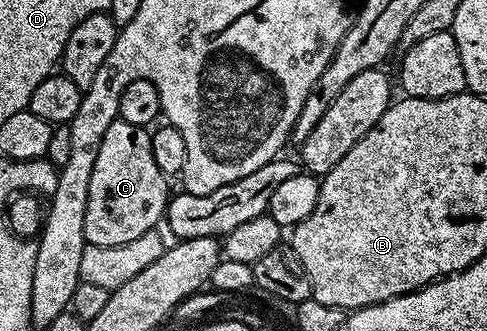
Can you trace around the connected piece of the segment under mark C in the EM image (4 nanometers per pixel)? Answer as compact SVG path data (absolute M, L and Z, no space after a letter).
M120 117L106 126L95 169L91 169L91 193L87 193L87 221L83 221L85 241L91 247L118 247L154 230L165 217L171 198L170 180L155 165L151 134Z

